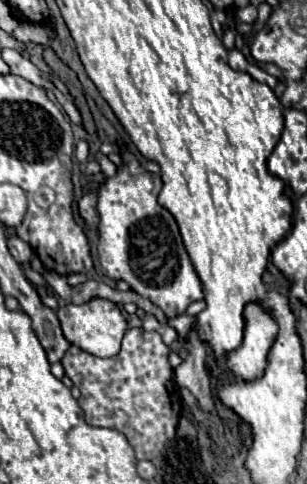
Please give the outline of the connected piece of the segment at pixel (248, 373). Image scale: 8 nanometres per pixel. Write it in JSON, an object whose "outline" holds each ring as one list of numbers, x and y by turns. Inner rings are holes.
{"outline":[[261,305,245,307,245,337,239,349,227,355,227,369,245,381,263,375,267,365,267,351,277,335,277,323]]}

